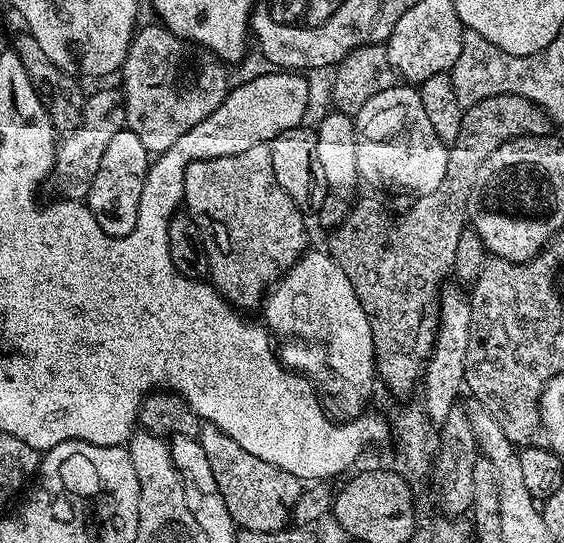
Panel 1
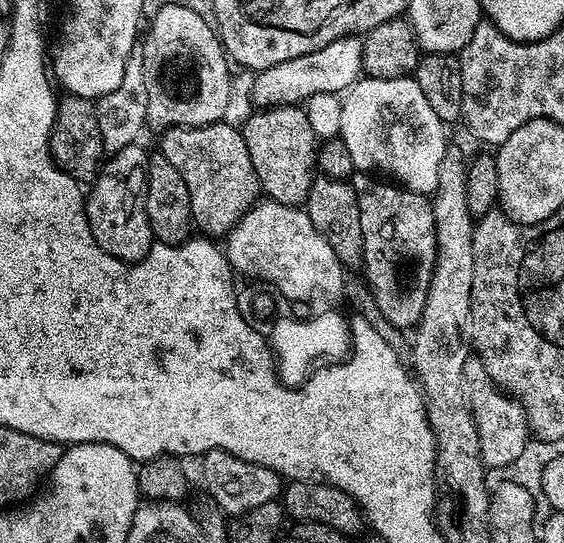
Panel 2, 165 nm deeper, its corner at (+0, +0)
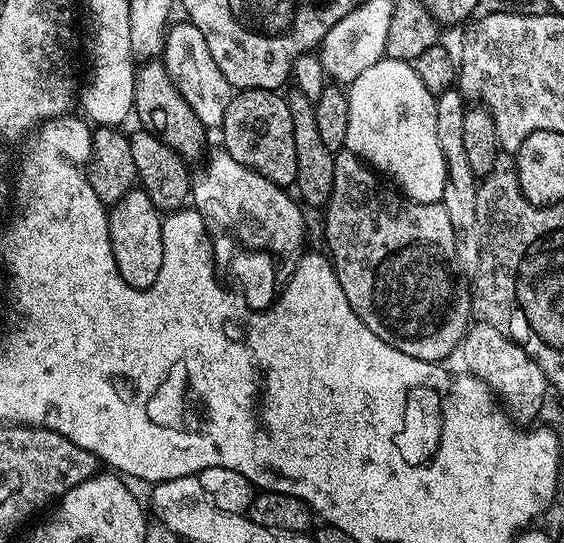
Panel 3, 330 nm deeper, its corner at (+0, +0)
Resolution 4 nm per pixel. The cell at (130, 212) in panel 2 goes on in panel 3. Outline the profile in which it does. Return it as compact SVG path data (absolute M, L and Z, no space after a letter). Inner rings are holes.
M132 188L118 203L111 205L108 229L118 274L122 274L122 278L132 288L154 286L164 261L164 225L162 213L154 206L154 202L150 202L143 188Z

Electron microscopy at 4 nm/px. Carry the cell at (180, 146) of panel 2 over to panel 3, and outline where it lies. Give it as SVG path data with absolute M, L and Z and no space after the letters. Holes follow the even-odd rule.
M159 59L141 63L136 69L136 97L134 98L134 116L140 119L139 127L143 131L154 134L170 150L174 150L185 161L193 162L204 152L204 135L206 129L203 122L190 110L186 98L178 94L170 74Z

